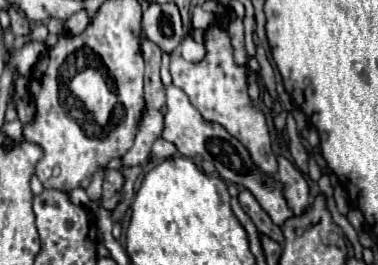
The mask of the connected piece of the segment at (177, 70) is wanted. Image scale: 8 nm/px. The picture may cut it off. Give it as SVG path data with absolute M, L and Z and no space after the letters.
M224 18L216 20L216 24L206 32L206 50L208 50L208 54L206 54L204 62L198 62L198 64L184 62L178 52L172 52L170 54L172 84L188 94L194 108L206 120L220 124L228 134L238 138L242 142L242 146L250 152L252 162L260 168L262 174L274 178L278 172L278 164L276 164L276 156L272 154L272 148L270 148L270 134L268 134L266 118L256 108L256 104L248 98L248 82L246 82L248 68L234 64L232 46L230 46L230 38L226 34Z

